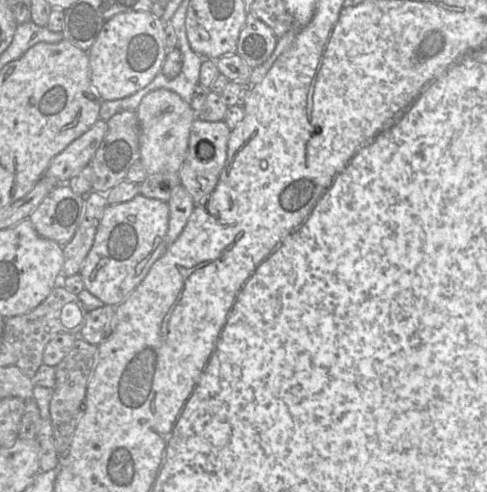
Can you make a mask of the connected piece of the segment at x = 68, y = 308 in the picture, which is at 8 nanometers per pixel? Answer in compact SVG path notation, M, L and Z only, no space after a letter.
M59 283L48 297L29 313L5 319L3 344L16 356L16 366L32 378L43 364L43 355L47 344L58 333L80 336L87 319L87 311L78 296Z

